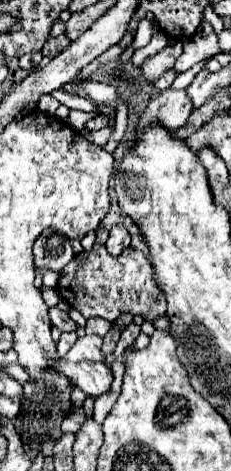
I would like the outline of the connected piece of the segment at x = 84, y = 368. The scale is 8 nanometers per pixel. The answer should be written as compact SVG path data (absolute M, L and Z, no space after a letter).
M50 360L48 362L54 370L72 378L86 396L100 396L102 392L110 390L112 372L104 362L68 362L68 360Z

